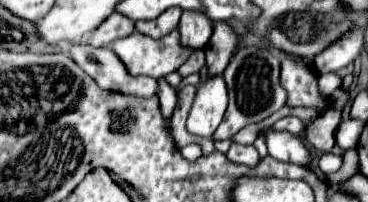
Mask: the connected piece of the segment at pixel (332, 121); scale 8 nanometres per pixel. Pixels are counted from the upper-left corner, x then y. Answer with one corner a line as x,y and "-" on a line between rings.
329,107
323,115
319,115
307,129
305,139
321,153
329,153
335,145
335,131
341,123
341,111

